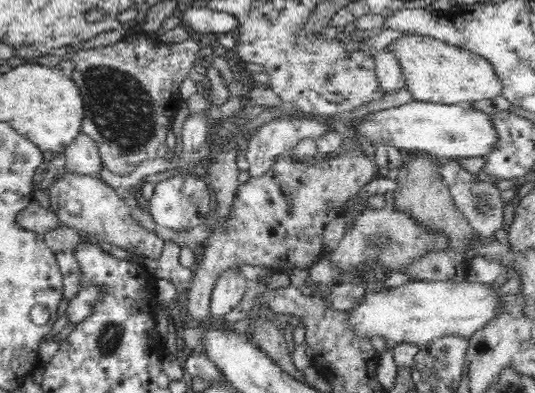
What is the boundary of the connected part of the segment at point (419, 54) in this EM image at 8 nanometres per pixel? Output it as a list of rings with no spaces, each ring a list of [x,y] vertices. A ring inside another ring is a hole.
[[[409,34],[386,47],[395,52],[413,99],[427,103],[468,104],[502,95],[503,85],[493,64],[481,54],[453,46],[433,36]]]

